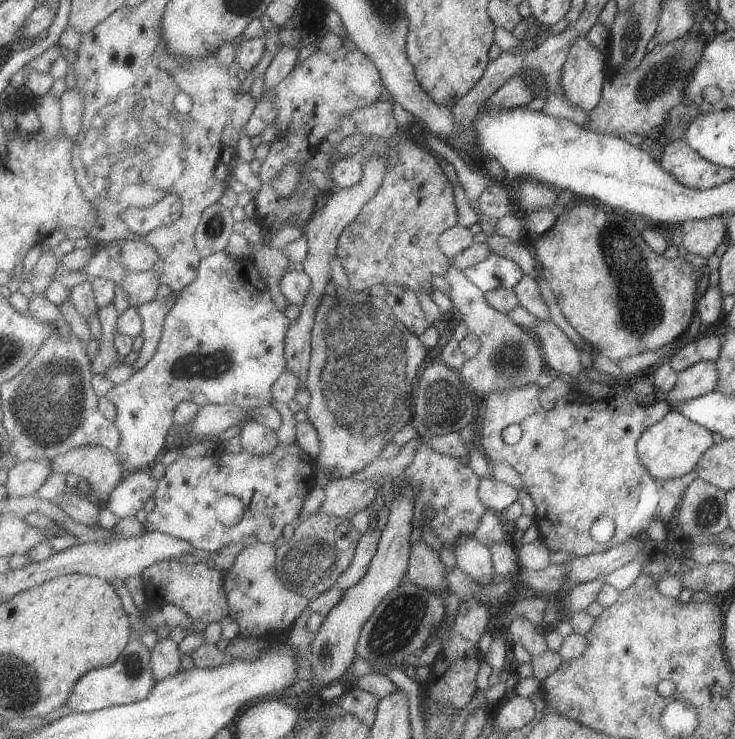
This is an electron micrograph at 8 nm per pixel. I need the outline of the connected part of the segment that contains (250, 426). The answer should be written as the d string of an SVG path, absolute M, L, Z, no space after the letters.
M249 420L242 428L242 445L245 451L255 456L263 456L273 452L279 444L276 430L265 424Z

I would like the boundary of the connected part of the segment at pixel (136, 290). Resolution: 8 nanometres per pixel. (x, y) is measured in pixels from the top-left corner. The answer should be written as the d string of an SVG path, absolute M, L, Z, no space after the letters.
M155 270L133 271L123 279L123 288L129 293L132 306L159 299L159 288L161 288L160 276Z

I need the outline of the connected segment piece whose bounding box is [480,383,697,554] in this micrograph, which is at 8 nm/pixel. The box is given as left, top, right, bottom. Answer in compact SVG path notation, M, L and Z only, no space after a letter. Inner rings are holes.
M529 383L523 387L516 389L509 389L508 391L502 393L491 393L486 400L486 411L484 412L484 417L482 418L482 435L480 436L480 443L482 444L481 450L485 457L493 464L496 463L507 463L515 472L519 473L521 477L524 490L530 496L531 500L534 502L534 517L535 524L538 528L539 538L544 542L544 545L548 547L550 551L566 551L568 554L575 552L577 544L587 542L590 540L589 536L589 524L595 520L595 517L599 518L600 516L607 516L607 518L613 518L615 522L615 536L611 542L607 544L596 544L596 549L599 550L599 546L607 546L603 550L599 550L597 553L602 553L610 549L617 544L628 541L630 538L637 536L644 536L645 528L651 522L651 520L660 520L661 522L667 522L671 516L673 516L673 510L678 508L679 501L681 500L683 491L685 487L691 482L696 476L694 470L690 470L687 474L684 474L681 478L678 479L667 479L659 480L653 478L648 472L647 469L639 462L637 458L637 449L636 442L639 438L639 435L646 429L649 428L654 422L661 420L665 414L670 411L668 404L662 399L655 404L650 406L639 406L632 399L629 400L628 396L619 397L617 395L605 399L595 399L590 395L587 395L585 392L579 392L579 390L570 390L566 395L561 396L553 402L553 406L550 410L544 410L539 405L539 398L537 396L538 387L536 383ZM515 423L517 426L520 426L521 436L517 442L512 445L505 444L501 432L509 426L509 424Z

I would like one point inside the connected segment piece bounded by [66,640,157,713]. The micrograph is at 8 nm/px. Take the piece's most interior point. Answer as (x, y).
(131, 679)

